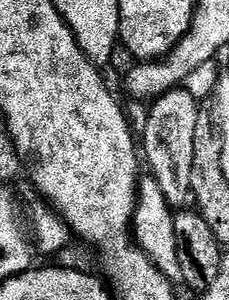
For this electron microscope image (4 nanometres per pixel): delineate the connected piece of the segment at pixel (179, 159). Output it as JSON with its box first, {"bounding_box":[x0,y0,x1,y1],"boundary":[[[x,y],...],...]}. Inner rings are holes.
{"bounding_box":[140,87,199,209],"boundary":[[[179,87],[153,100],[140,136],[140,151],[143,162],[156,179],[165,195],[165,201],[180,209],[190,199],[189,183],[191,165],[194,161],[194,134],[197,129],[199,102],[184,87]]]}

